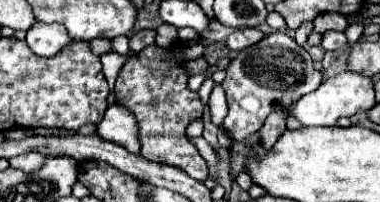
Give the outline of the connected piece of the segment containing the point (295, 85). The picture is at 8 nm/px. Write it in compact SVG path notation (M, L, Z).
M281 31L271 33L259 43L239 51L227 67L227 77L221 83L229 105L223 129L233 141L247 141L261 129L275 107L291 107L303 95L313 93L321 83L323 75L313 67L313 59L307 49Z

